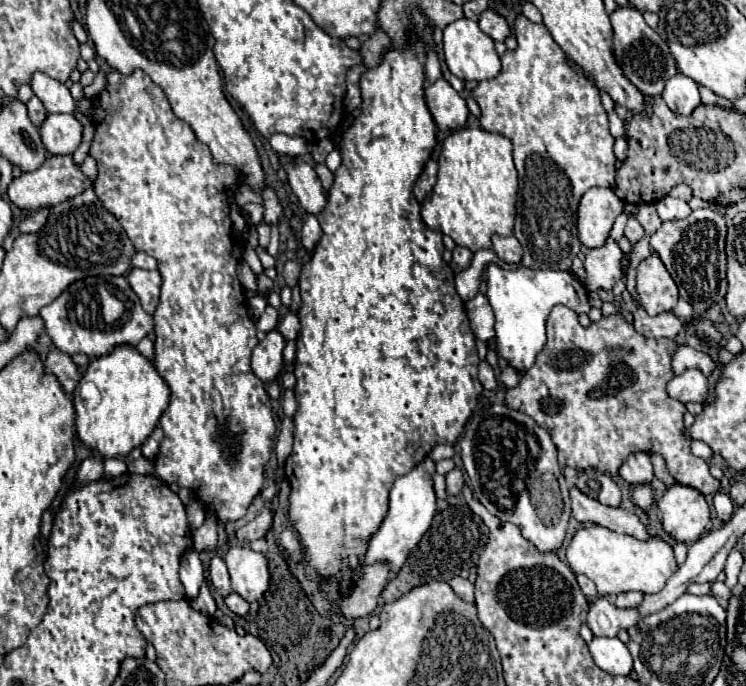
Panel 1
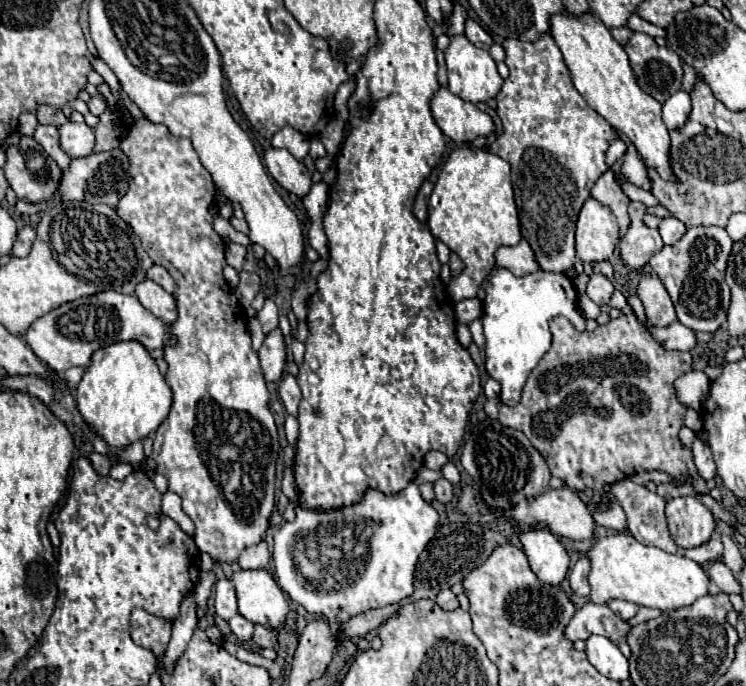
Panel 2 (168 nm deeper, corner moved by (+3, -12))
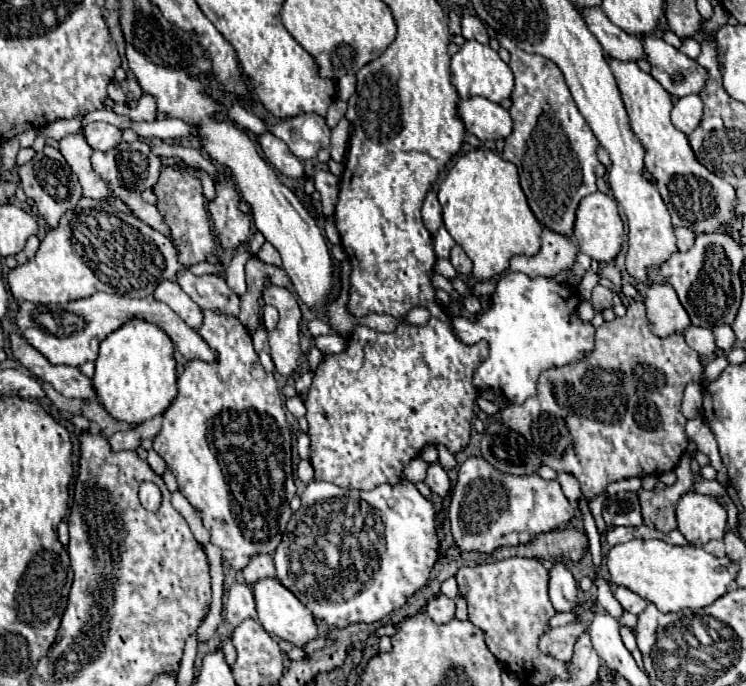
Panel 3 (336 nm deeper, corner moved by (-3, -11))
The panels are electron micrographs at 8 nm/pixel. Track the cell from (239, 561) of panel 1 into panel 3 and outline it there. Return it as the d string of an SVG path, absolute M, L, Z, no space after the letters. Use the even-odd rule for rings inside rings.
M276 577L270 579L260 579L258 583L254 583L254 599L256 599L256 613L258 619L262 623L262 627L278 639L286 639L298 647L302 647L306 641L316 637L316 623L312 613L294 597L294 593L290 593Z

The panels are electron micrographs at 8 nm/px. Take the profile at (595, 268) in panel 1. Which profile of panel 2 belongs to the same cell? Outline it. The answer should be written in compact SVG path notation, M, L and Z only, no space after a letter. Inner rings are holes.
M592 274L590 276L586 294L588 294L588 298L592 302L596 302L598 306L604 306L604 304L610 302L612 292L614 292L614 286L612 286L612 282L606 276L602 276L602 274Z

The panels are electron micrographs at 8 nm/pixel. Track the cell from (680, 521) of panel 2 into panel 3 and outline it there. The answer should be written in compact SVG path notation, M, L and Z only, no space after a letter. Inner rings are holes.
M688 491L676 507L678 531L688 543L704 547L712 539L722 539L726 533L726 509L714 497Z

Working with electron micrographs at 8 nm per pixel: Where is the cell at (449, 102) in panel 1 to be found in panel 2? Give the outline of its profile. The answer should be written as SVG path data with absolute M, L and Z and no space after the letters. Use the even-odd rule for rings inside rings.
M440 88L432 98L432 114L440 130L456 144L466 144L478 136L494 132L494 120L490 114L454 96L450 90Z

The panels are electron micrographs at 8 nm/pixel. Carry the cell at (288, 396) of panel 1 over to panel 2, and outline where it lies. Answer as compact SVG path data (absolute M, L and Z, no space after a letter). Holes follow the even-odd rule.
M288 416L284 428L286 428L286 438L288 438L290 446L296 446L296 438L298 438L298 420L292 418L292 416Z

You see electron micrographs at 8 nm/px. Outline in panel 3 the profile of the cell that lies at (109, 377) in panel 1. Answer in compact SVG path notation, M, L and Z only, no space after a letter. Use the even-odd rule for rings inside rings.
M142 319L128 321L100 343L92 385L108 415L118 421L138 425L162 415L178 395L174 345L170 337Z

